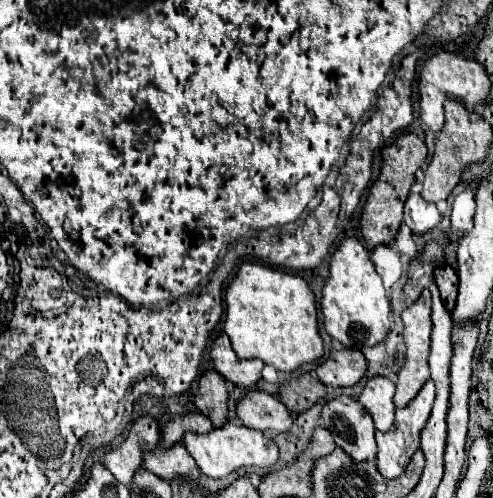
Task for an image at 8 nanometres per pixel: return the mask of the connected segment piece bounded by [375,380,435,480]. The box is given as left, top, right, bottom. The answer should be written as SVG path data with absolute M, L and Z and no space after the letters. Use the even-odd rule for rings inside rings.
M427 380L427 384L421 388L421 392L415 396L415 400L411 400L411 404L407 408L401 408L395 412L395 424L389 432L375 432L377 438L377 446L379 446L379 454L377 454L377 468L379 472L393 480L397 476L401 476L401 472L405 472L411 456L419 450L419 436L421 430L425 428L427 420L429 420L429 412L433 410L433 400L435 400L435 384L433 380Z

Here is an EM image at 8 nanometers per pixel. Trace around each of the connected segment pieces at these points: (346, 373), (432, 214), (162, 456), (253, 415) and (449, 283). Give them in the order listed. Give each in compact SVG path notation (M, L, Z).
M331 350L327 362L315 372L327 386L355 386L367 372L367 360L361 350Z
M409 194L405 202L405 224L413 234L425 234L441 224L441 214L435 204L425 202L419 194Z
M181 442L167 450L157 448L153 452L145 452L143 466L165 480L173 480L175 476L189 476L191 480L195 480L195 476L201 476L195 460Z
M253 390L239 400L237 416L241 418L243 426L261 432L287 432L293 426L293 418L285 404L281 404L281 400L261 390Z
M439 266L433 276L435 276L437 288L441 292L443 304L447 306L449 312L453 312L455 302L457 302L457 292L459 292L459 276L457 276L457 272L451 266Z

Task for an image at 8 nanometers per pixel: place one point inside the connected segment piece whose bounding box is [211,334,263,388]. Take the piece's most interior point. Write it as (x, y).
(243, 373)

